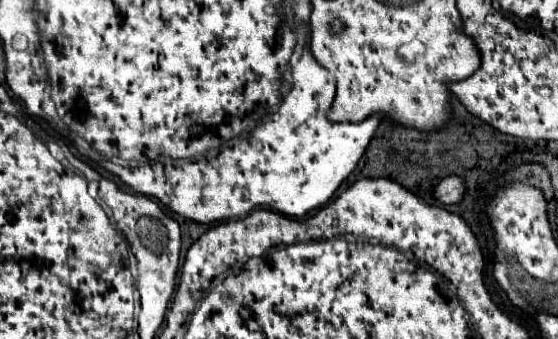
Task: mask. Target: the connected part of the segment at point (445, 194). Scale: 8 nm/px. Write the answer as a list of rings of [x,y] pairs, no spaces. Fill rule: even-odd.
[[[450,175],[446,179],[442,179],[436,187],[434,187],[434,199],[438,199],[440,203],[444,205],[450,205],[450,203],[458,203],[464,195],[464,183],[460,177],[456,175]]]

